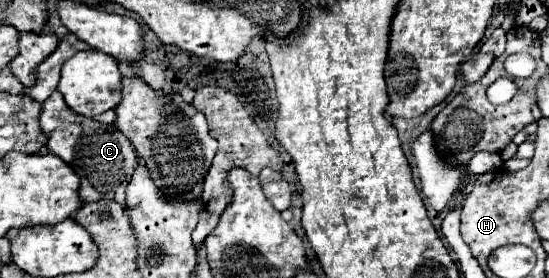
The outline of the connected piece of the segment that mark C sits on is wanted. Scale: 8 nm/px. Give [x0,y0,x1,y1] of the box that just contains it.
[39,91,139,209]

